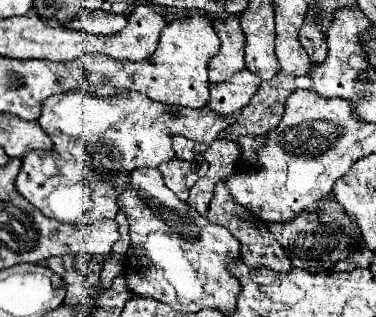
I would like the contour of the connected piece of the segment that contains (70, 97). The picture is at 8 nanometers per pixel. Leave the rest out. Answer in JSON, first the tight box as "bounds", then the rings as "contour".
{"bounds":[16,89,236,225],"contour":[[[72,89],[68,93],[60,93],[60,95],[52,95],[48,97],[44,103],[42,103],[42,113],[38,117],[38,125],[42,127],[42,131],[54,141],[54,147],[48,149],[48,151],[28,151],[22,155],[22,167],[20,167],[20,173],[16,177],[16,191],[26,197],[34,207],[38,207],[46,217],[52,217],[52,219],[58,219],[58,221],[64,221],[64,223],[80,223],[80,225],[88,225],[88,223],[96,223],[104,217],[116,217],[116,213],[120,211],[118,207],[118,195],[120,191],[128,185],[128,175],[132,169],[138,169],[138,167],[158,167],[160,163],[164,161],[170,161],[174,157],[174,149],[172,149],[172,143],[170,143],[170,135],[184,135],[188,139],[194,139],[194,141],[202,141],[202,143],[212,143],[220,131],[224,131],[228,125],[236,123],[236,115],[216,115],[214,111],[210,111],[208,107],[202,107],[202,109],[190,109],[190,107],[172,107],[172,105],[164,105],[164,103],[156,103],[152,99],[148,99],[146,95],[138,95],[136,91],[118,91],[116,95],[110,95],[110,97],[98,97],[98,95],[92,95],[88,91],[80,91],[80,89]]]}

